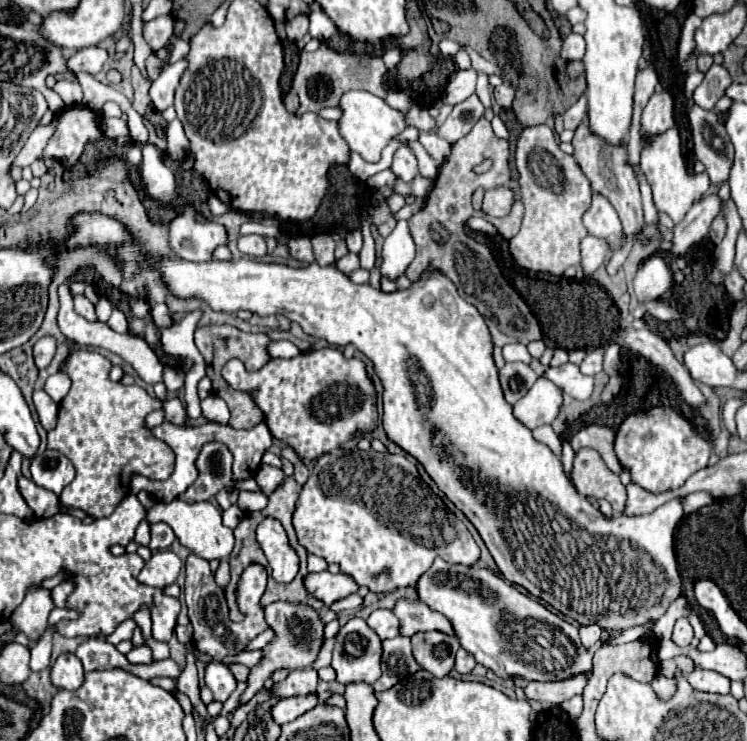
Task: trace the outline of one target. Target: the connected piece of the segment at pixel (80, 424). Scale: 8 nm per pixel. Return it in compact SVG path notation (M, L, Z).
M76 351L70 357L66 357L62 371L66 371L72 379L70 393L60 403L58 413L58 425L48 433L48 449L56 449L64 453L76 467L76 477L70 485L64 487L60 495L62 507L76 507L82 509L88 515L108 517L116 505L126 497L130 491L130 479L134 473L140 473L148 479L166 479L174 471L174 451L164 443L150 435L150 429L144 425L144 417L162 407L162 401L156 397L150 397L144 389L138 385L124 387L122 383L114 383L108 379L112 365L106 357L102 357L96 351Z

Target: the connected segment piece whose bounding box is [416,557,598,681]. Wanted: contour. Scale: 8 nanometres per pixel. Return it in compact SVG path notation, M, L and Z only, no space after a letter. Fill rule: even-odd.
M436 557L430 571L420 577L416 589L422 603L446 615L452 621L454 631L460 639L460 645L468 653L472 653L476 663L488 667L502 679L522 677L526 681L560 681L560 679L574 677L580 673L590 675L592 657L598 647L594 645L586 649L580 643L578 629L572 623L552 613L542 603L534 601L532 597L524 595L516 587L508 585L502 577L498 577L496 573L488 569L482 571L480 567L452 565ZM526 617L534 617L534 619L526 619ZM500 623L502 623L502 633L500 633ZM570 661L574 661L574 669L566 669Z

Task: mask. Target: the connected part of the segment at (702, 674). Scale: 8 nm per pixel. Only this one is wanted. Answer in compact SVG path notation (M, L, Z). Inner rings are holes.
M694 669L688 675L688 683L706 693L730 693L730 679L716 673L716 671L706 671L706 669Z

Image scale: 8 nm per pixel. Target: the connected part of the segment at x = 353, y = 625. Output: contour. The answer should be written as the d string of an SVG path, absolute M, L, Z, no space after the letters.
M354 617L350 619L338 633L336 637L336 645L332 651L332 667L338 673L338 681L348 685L348 683L374 683L380 677L380 659L382 659L382 639L374 633L374 629L370 629L366 625L364 619Z

